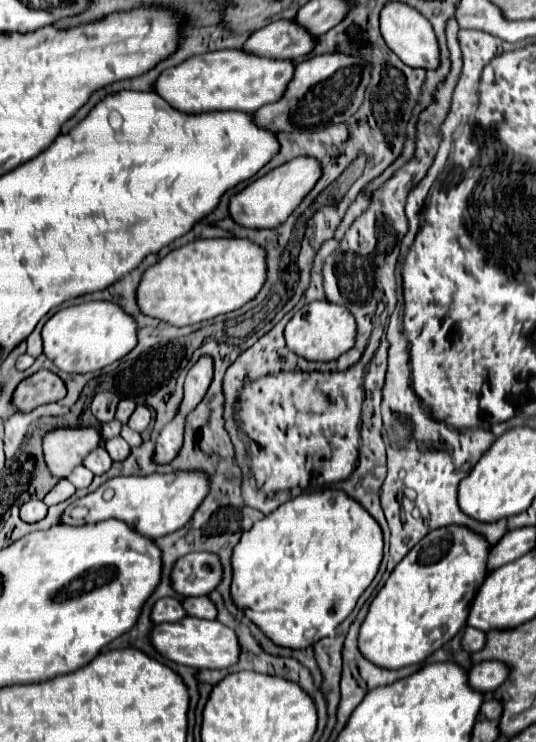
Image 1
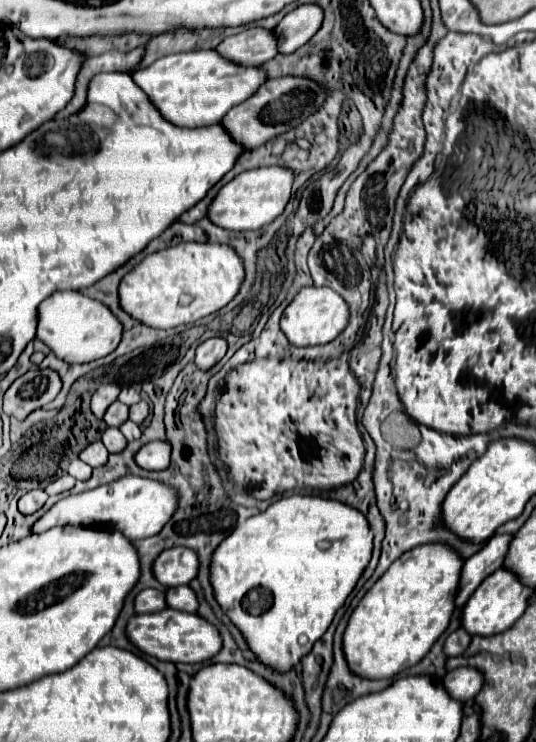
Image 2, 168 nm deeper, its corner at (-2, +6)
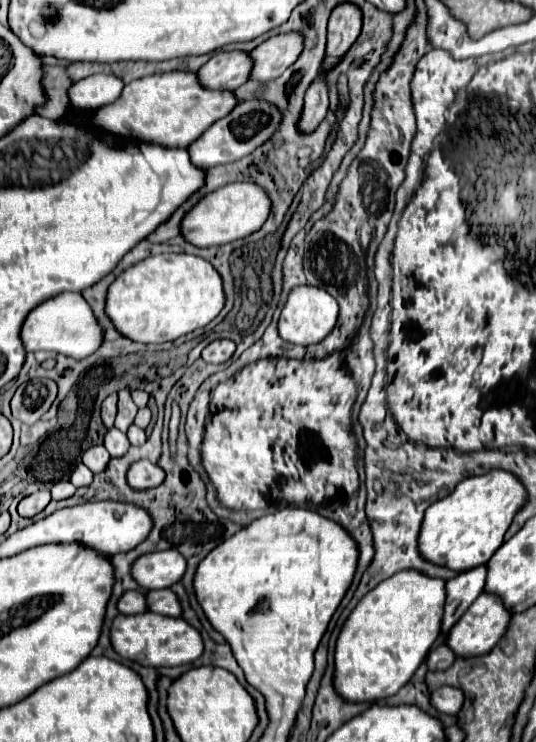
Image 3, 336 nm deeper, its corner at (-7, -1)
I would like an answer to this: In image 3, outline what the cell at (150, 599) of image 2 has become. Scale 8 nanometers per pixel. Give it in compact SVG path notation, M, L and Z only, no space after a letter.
M127 591L119 599L119 611L123 615L139 615L147 611L147 599L143 591Z

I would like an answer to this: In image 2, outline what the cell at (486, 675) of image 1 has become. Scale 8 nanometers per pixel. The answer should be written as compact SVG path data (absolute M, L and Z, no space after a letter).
M456 668L446 672L446 676L442 678L442 686L454 700L468 702L480 692L484 684L482 678L484 676L478 670L474 672L474 668Z

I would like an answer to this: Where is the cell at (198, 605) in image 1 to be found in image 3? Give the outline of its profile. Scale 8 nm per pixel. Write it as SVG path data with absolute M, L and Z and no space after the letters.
M171 589L149 591L147 593L147 607L153 613L161 613L161 615L169 615L169 617L181 617L183 615L181 601Z

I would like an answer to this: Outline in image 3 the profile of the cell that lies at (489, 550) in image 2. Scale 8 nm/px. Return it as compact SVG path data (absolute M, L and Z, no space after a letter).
M479 565L447 581L443 633L449 633L449 629L461 619L461 615L471 607L471 603L485 591L485 579L487 565Z

